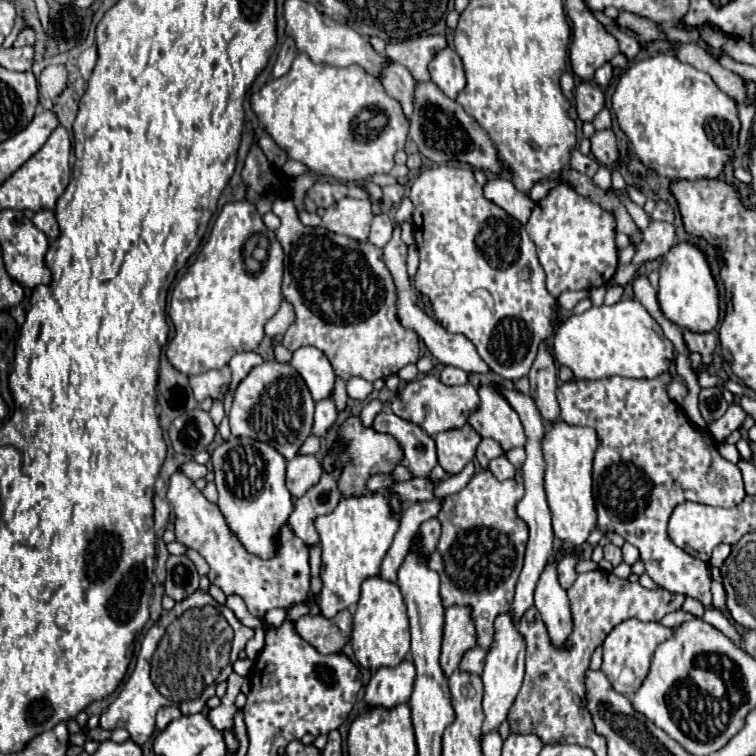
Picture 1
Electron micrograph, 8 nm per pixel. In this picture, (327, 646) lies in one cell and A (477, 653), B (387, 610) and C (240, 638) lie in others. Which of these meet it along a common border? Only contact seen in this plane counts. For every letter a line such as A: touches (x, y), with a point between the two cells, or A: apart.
A: apart
B: touches (351, 627)
C: apart

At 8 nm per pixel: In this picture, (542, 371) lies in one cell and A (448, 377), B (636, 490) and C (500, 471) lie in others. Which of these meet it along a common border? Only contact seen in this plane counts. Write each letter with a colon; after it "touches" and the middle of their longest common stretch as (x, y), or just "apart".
A: apart
B: touches (557, 401)
C: apart

